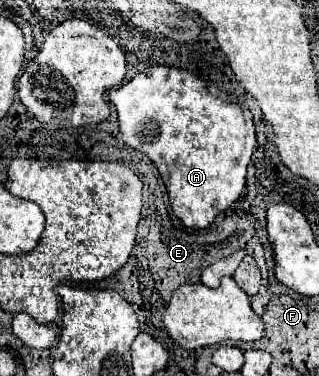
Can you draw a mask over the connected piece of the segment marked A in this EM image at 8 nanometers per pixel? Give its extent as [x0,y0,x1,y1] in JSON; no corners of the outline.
[109,66,255,228]

